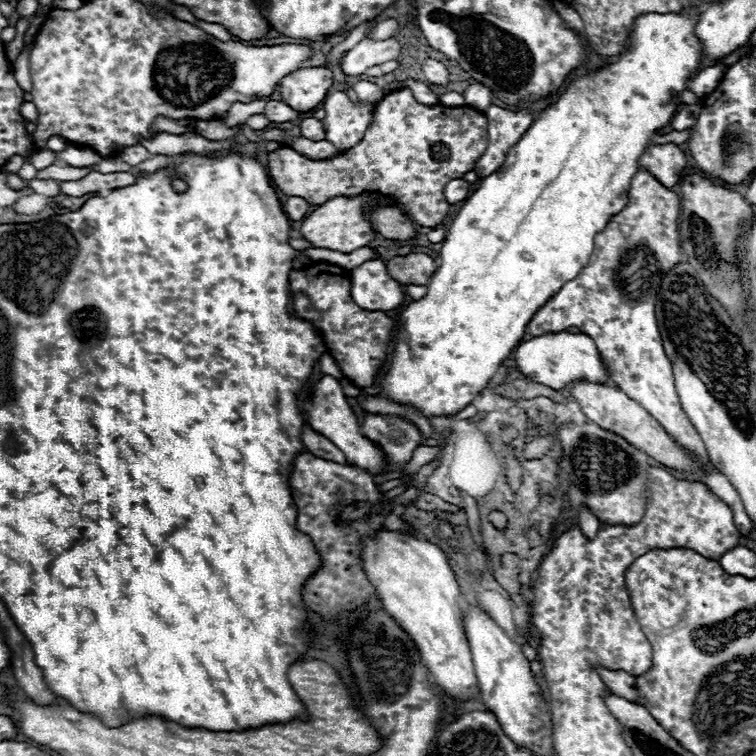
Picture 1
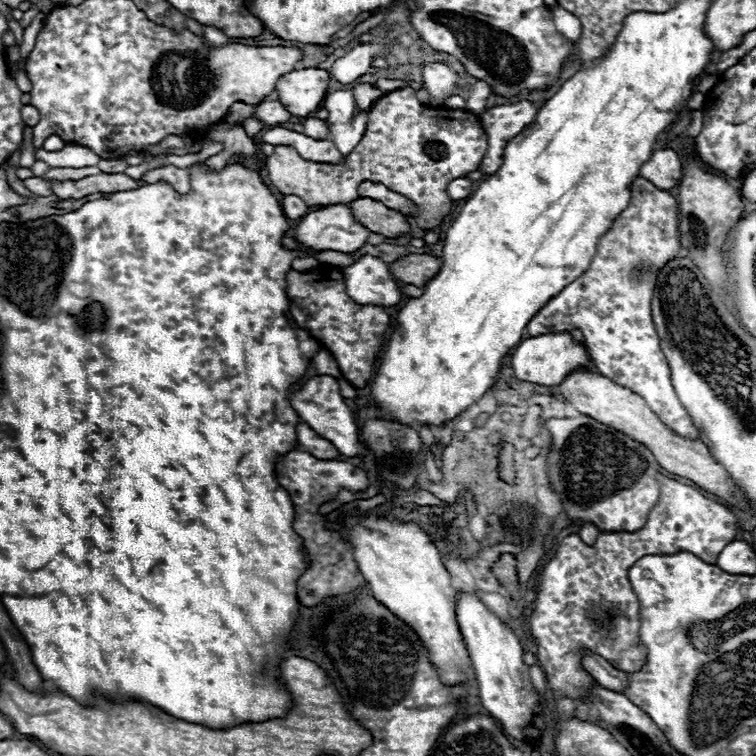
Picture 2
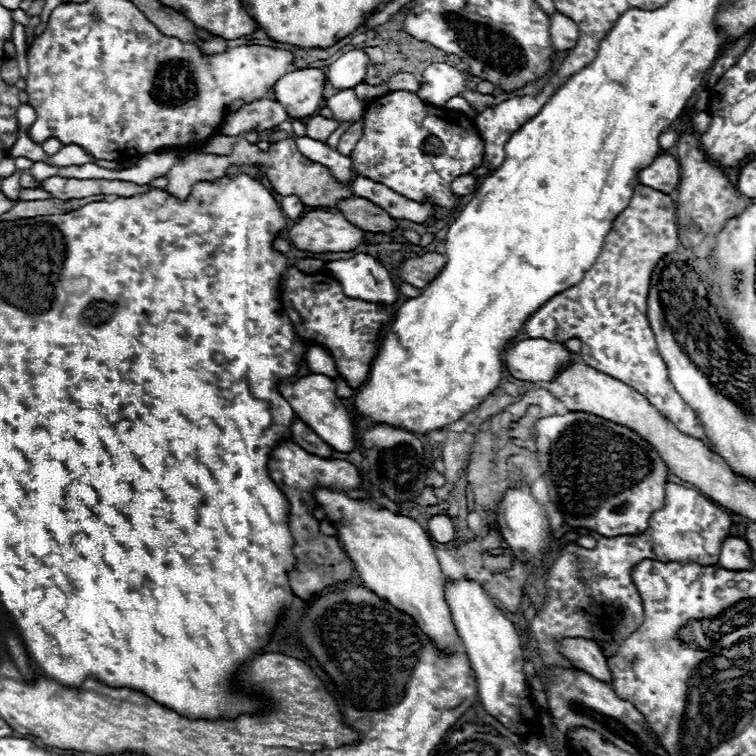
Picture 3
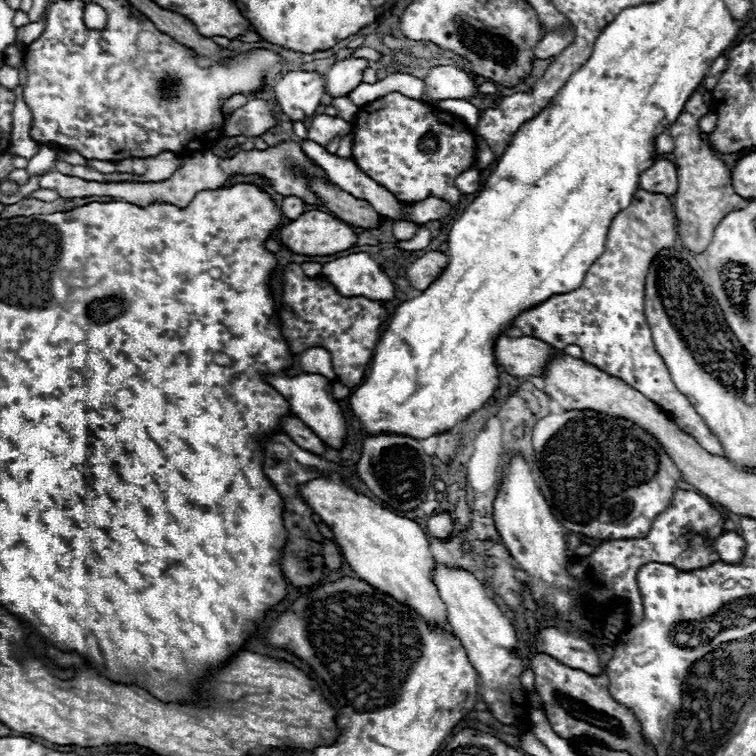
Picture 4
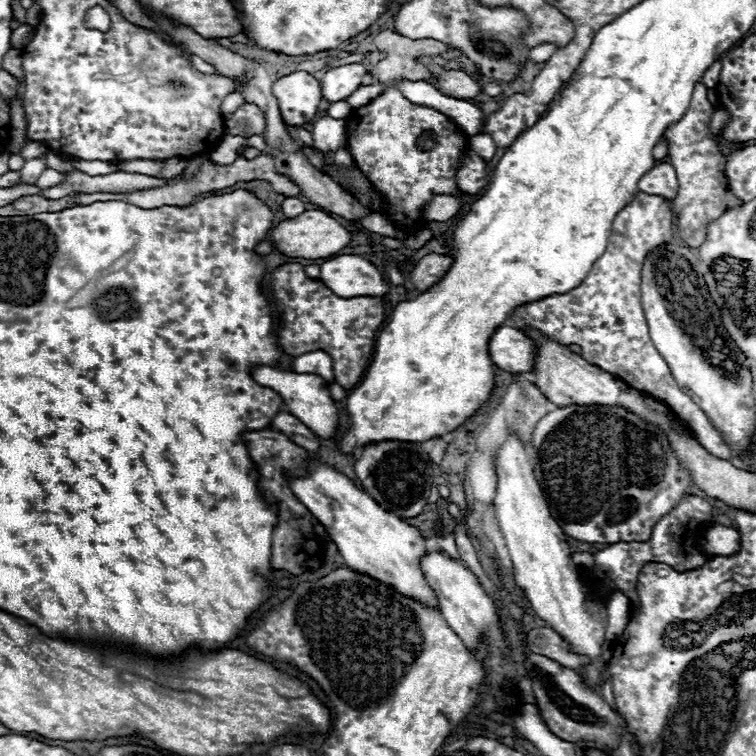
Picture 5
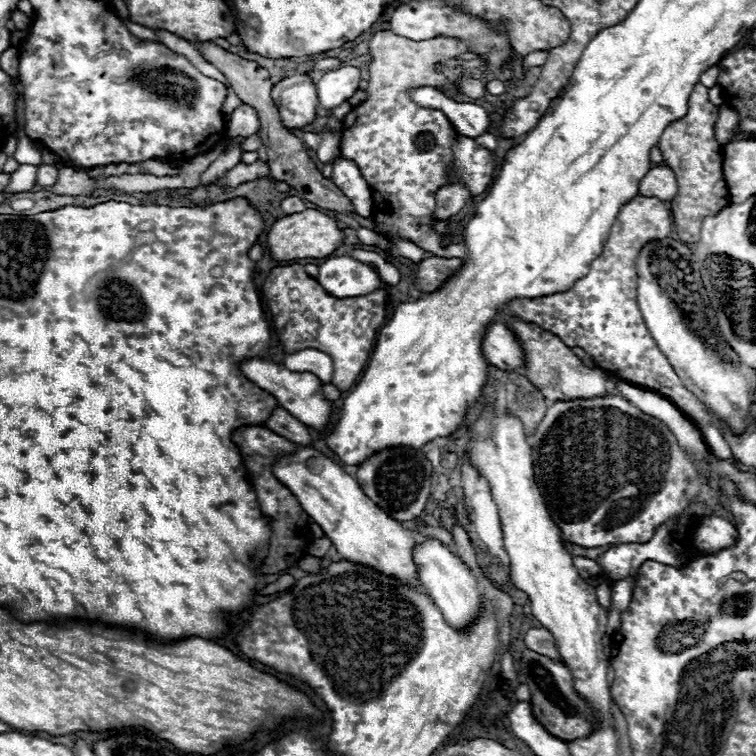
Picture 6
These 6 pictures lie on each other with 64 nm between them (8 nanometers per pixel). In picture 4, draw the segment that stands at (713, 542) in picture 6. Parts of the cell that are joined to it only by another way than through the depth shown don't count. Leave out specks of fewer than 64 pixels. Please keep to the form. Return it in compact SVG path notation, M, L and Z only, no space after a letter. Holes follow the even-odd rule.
M724 532L722 536L716 538L714 548L720 554L722 562L726 562L726 564L738 564L738 562L742 562L746 542L736 532Z

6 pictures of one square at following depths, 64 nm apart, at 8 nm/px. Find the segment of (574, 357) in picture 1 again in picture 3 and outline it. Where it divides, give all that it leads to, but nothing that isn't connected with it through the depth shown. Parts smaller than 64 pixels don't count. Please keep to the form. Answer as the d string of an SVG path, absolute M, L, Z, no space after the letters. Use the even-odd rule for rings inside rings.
M546 338L518 340L502 354L510 374L528 382L552 382L574 358L576 354L572 354L564 342L550 342Z

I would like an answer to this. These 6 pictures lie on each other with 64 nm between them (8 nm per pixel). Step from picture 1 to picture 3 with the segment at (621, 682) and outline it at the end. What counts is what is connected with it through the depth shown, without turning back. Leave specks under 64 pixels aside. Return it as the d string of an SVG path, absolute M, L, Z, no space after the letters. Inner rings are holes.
M568 638L560 644L560 652L572 660L572 664L586 674L594 676L596 680L602 680L606 684L612 684L612 672L608 668L606 656L596 648L596 644L588 640L576 640Z

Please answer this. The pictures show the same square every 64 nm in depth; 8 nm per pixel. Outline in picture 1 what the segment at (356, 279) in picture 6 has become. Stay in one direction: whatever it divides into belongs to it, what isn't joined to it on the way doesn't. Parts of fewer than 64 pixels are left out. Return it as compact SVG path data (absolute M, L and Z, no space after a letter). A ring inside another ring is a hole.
M376 258L352 270L352 300L362 310L388 312L404 304L406 292L398 280L390 278L386 264Z

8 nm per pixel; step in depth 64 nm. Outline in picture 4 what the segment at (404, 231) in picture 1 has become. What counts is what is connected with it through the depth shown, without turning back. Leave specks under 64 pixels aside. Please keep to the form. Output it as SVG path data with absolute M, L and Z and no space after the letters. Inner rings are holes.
M314 180L312 190L324 200L324 206L330 208L344 222L348 222L352 226L366 228L366 230L380 228L382 216L366 200L354 198L352 194L340 190L338 186L326 184L322 180Z

